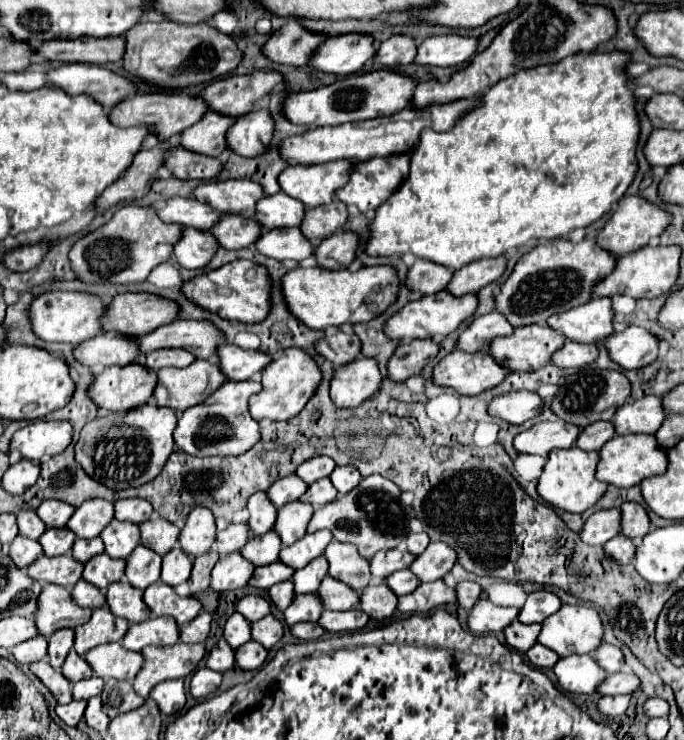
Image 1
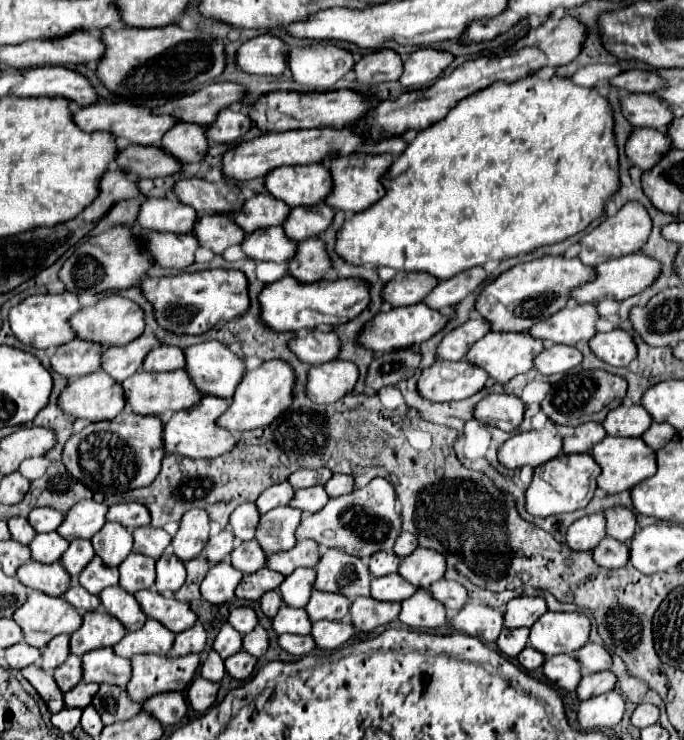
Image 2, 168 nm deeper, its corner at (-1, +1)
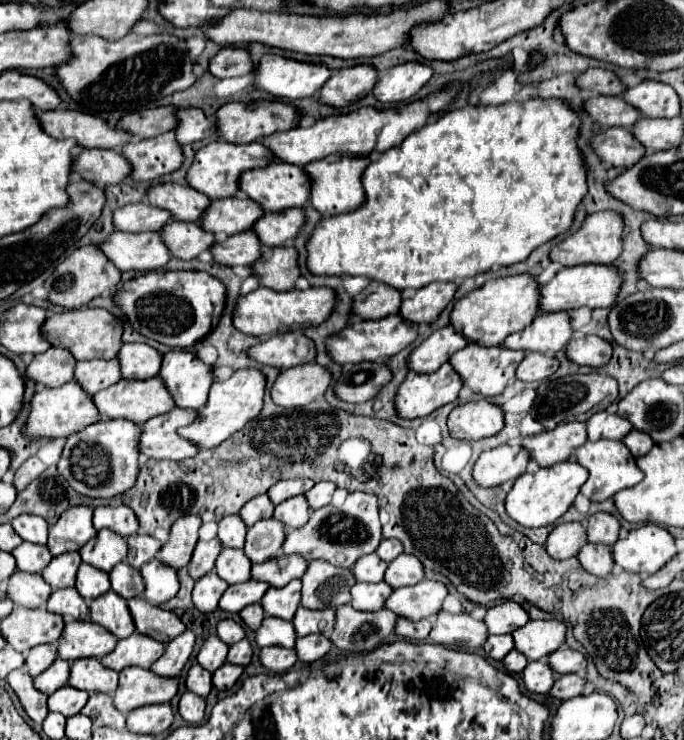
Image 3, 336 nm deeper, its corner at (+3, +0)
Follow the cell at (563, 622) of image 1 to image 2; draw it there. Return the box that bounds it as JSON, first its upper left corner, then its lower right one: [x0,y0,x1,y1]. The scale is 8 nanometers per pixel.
[529,612,591,658]

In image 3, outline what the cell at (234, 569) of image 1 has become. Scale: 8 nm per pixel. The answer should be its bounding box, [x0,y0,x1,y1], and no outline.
[193,571,229,613]

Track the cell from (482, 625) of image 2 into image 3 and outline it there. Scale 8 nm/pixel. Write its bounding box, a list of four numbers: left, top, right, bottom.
[429,611,487,651]

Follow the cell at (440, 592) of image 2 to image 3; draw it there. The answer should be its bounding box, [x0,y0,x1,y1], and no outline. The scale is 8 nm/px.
[385,581,449,621]

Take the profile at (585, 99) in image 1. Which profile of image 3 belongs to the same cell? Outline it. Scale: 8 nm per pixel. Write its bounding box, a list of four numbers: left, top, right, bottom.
[307,99,587,291]

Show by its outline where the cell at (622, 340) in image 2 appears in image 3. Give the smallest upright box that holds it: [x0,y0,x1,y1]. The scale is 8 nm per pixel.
[567,335,613,367]

